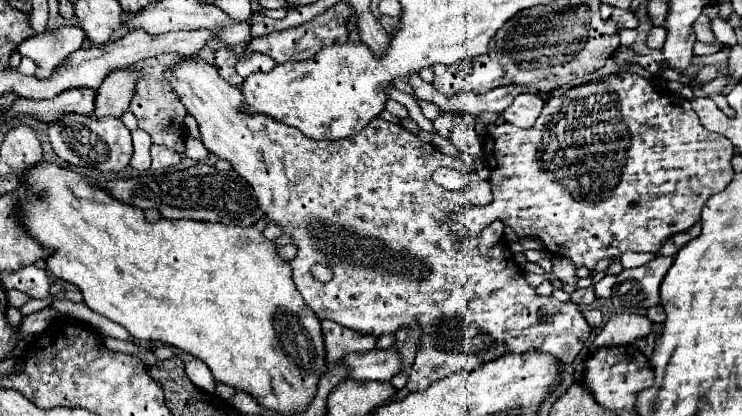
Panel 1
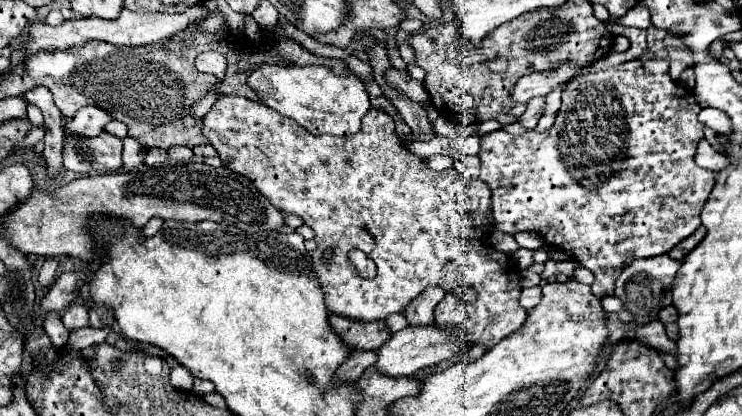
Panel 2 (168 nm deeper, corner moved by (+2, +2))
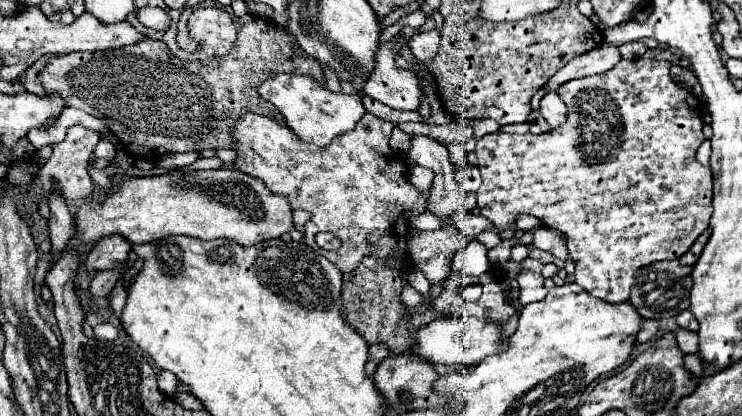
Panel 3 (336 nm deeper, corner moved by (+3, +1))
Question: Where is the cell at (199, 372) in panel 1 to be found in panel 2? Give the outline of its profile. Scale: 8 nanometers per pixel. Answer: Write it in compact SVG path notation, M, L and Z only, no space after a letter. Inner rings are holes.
M177 365L171 369L171 383L175 383L175 387L179 387L181 391L191 391L193 381L195 381L195 377L187 367Z

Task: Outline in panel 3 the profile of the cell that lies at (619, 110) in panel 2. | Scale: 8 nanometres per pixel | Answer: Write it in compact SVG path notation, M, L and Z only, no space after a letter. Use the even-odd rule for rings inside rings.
M634 58L634 60L622 60L618 66L614 66L606 74L596 74L588 76L582 80L570 80L570 84L562 84L558 90L562 100L570 108L570 116L562 128L554 128L542 134L488 134L478 140L476 144L476 156L478 156L478 168L482 174L482 186L478 190L478 208L480 214L488 220L494 222L496 230L504 230L508 226L516 224L518 214L530 214L536 216L544 226L554 228L566 236L568 252L570 258L576 264L576 284L582 286L586 292L592 296L606 300L606 302L624 302L630 296L630 288L634 286L634 274L638 268L648 266L652 262L660 260L676 260L684 256L690 246L696 242L696 238L708 228L710 216L712 216L712 172L710 168L702 166L696 160L696 150L704 142L702 126L704 122L700 120L700 102L698 98L688 92L684 86L676 84L670 76L670 62L666 60L656 60L656 58Z

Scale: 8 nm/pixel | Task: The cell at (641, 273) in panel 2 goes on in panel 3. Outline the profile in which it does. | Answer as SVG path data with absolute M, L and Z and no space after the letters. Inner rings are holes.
M666 260L666 262L654 262L646 268L640 268L636 272L636 284L630 292L630 302L642 312L644 318L672 318L680 312L688 310L690 306L690 288L692 288L692 268L682 266L678 260Z

